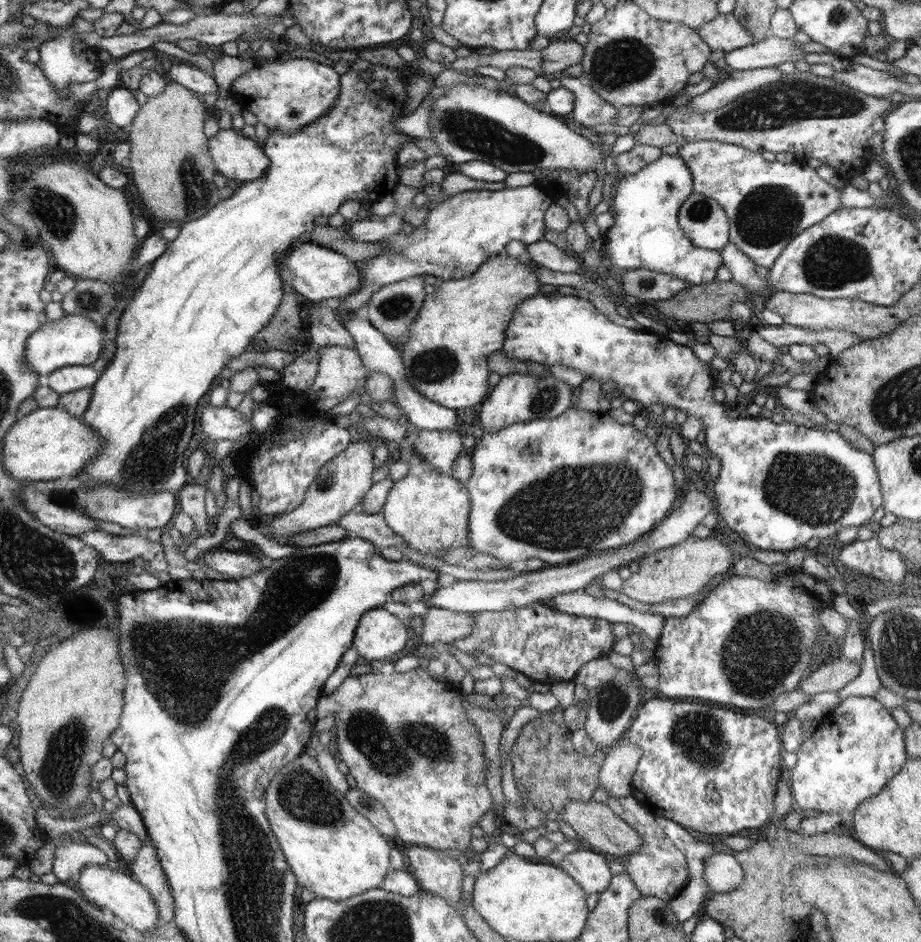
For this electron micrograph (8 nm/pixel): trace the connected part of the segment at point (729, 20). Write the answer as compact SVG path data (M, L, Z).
M732 13L719 14L697 32L710 46L711 51L721 50L730 53L756 43L751 30Z

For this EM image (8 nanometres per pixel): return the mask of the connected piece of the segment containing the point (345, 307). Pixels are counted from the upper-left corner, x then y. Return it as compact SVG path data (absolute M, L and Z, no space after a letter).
M534 185L517 188L505 187L502 190L495 191L472 190L449 196L437 207L429 210L424 227L416 228L412 234L405 234L401 231L389 240L383 240L387 250L383 250L383 253L378 256L371 256L365 264L360 264L363 274L363 286L350 296L340 298L340 306L334 312L335 315L341 322L341 316L344 313L362 312L363 305L367 301L366 298L387 284L425 274L443 278L444 281L469 277L486 260L504 251L506 244L512 242L512 240L520 240L526 246L538 243L546 235L547 209L553 202L554 200L543 189Z

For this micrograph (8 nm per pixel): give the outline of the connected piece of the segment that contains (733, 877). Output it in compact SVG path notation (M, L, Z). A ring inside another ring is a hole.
M716 853L707 856L706 868L707 884L712 893L731 893L743 882L744 871L742 865L734 855Z

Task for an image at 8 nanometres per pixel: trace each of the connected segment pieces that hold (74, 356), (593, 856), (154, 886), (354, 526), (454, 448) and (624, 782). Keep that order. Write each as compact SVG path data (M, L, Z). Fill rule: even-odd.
M67 314L58 322L47 322L39 331L33 332L26 344L26 361L32 372L44 377L51 372L58 371L64 367L91 366L103 352L103 341L105 337L104 327L96 324L94 320L88 320L86 316Z
M588 848L566 854L559 867L574 877L588 895L606 891L613 879L604 855Z
M149 838L141 841L141 849L133 860L134 864L130 866L130 870L132 870L132 876L136 876L136 880L150 889L151 895L154 896L155 904L159 907L158 923L161 925L173 920L174 897L160 866L156 847Z
M353 509L336 525L350 533L351 537L370 541L372 545L381 550L388 547L396 547L401 551L410 550L412 552L414 550L410 545L406 545L406 541L394 533L390 526L387 526L381 513L359 513L356 509Z
M422 430L412 448L425 462L433 466L434 470L450 473L450 469L455 466L462 452L462 438L460 438L460 433L453 430Z
M631 742L609 749L599 772L600 787L608 793L609 798L631 795L633 774L640 755L637 744Z

